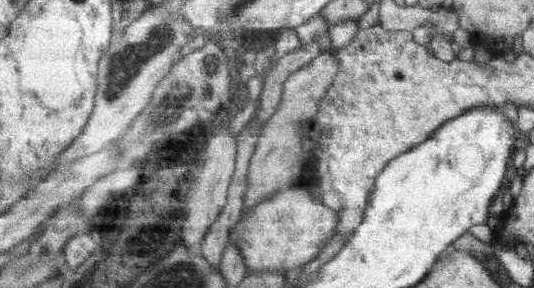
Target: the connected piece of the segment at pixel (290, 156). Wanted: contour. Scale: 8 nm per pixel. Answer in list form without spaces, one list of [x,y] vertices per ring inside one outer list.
[[[330,50],[321,52],[311,64],[290,74],[285,81],[282,103],[279,105],[277,112],[263,127],[251,161],[242,220],[244,219],[244,214],[251,207],[268,200],[277,191],[284,190],[285,186],[292,182],[295,168],[299,164],[304,164],[306,154],[302,145],[300,126],[308,118],[313,118],[318,114],[321,99],[325,97],[328,88],[337,78],[339,71],[340,62],[334,55],[333,50]]]

